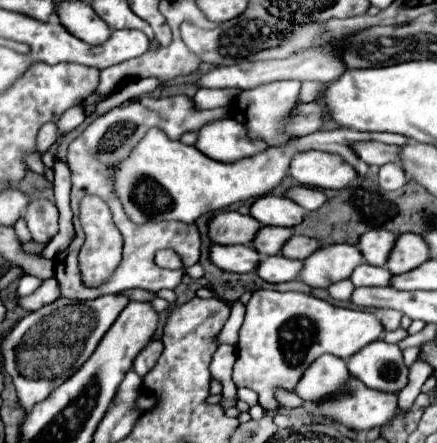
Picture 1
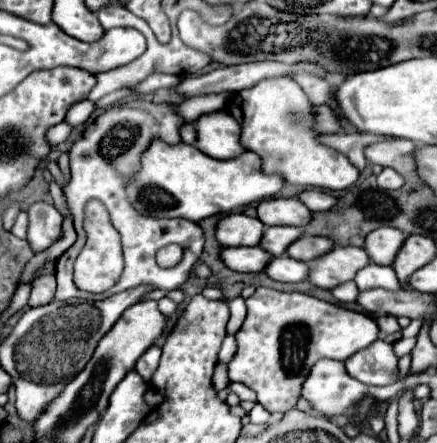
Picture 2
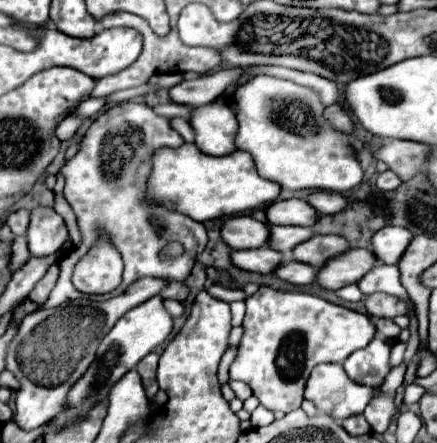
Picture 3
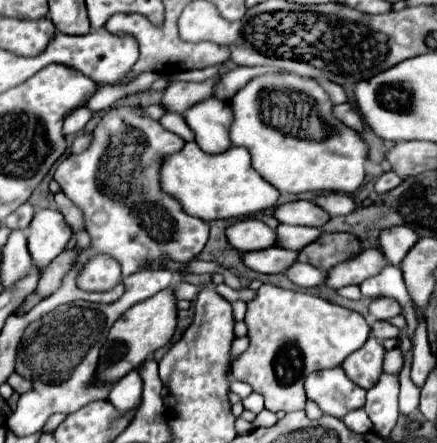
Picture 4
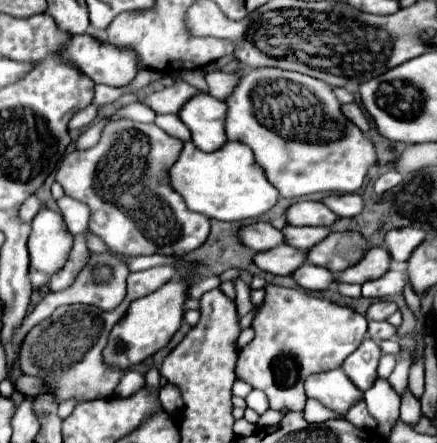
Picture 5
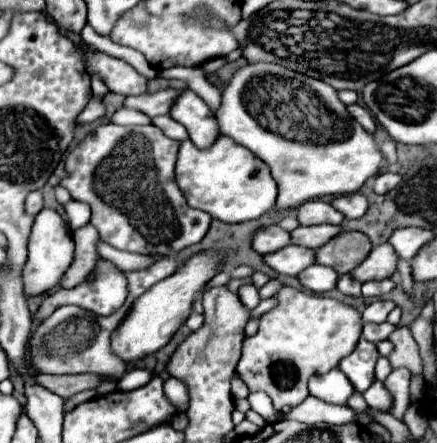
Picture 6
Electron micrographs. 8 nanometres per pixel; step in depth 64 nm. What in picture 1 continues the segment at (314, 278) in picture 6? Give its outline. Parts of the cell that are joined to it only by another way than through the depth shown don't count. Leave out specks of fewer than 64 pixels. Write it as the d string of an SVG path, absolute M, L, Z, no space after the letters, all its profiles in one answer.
M278 254L278 256L266 256L260 262L260 268L256 272L266 282L290 282L290 280L298 278L300 270L302 270L300 260L290 260L282 254Z

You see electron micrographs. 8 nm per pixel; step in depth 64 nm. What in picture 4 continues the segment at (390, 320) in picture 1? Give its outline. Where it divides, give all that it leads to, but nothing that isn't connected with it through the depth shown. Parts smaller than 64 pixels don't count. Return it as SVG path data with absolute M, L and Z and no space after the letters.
M372 322L372 326L370 326L372 330L370 330L370 336L374 336L376 340L386 340L386 338L398 338L398 328L396 326L392 326L390 322Z

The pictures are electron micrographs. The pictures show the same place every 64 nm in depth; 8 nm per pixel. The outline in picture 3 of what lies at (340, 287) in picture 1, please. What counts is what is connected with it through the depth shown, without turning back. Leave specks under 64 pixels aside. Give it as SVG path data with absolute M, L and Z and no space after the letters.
M350 284L350 286L340 288L340 290L336 290L336 294L338 294L342 300L348 300L348 302L358 302L358 300L362 300L362 292L358 290L356 284Z

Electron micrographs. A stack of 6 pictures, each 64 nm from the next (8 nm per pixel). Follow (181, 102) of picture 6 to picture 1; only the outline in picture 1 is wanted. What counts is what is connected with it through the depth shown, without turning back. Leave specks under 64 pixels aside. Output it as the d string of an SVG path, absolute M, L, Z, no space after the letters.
M220 118L204 124L198 132L196 148L218 162L234 162L266 150L264 142L252 142L244 126L234 118Z

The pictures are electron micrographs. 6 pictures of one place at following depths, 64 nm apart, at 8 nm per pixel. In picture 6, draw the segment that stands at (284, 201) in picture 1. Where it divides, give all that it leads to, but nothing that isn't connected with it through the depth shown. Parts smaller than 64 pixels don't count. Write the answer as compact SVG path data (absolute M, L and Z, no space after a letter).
M312 200L312 202L302 204L298 208L298 220L300 220L302 226L312 226L312 224L342 224L344 214L338 212L330 202Z

